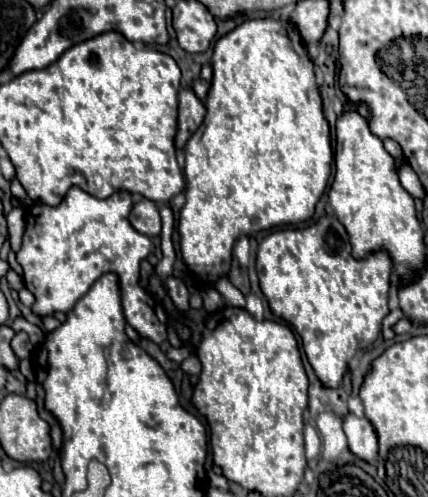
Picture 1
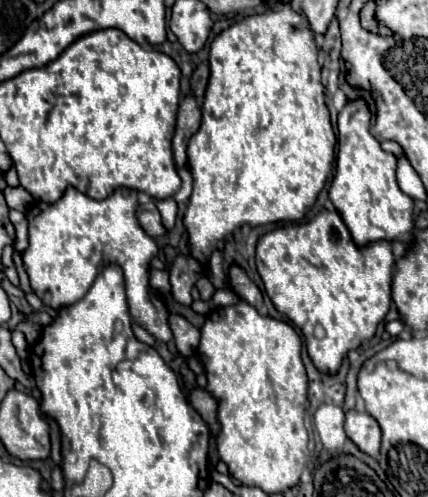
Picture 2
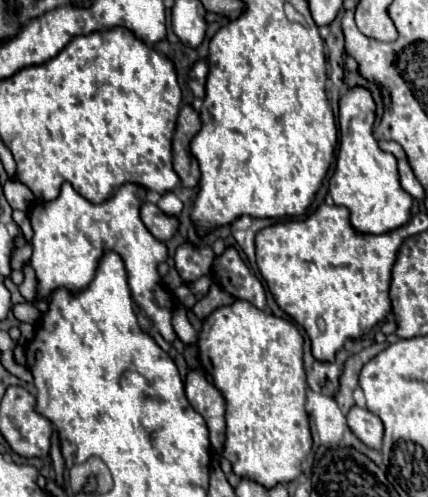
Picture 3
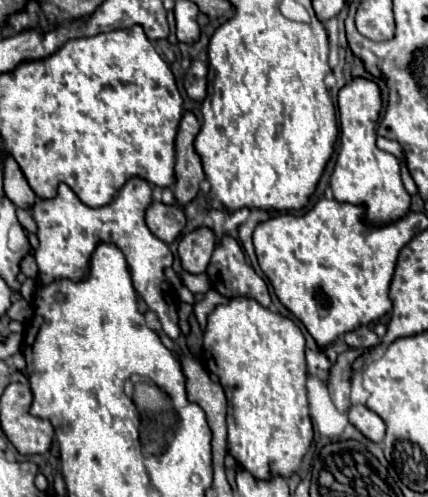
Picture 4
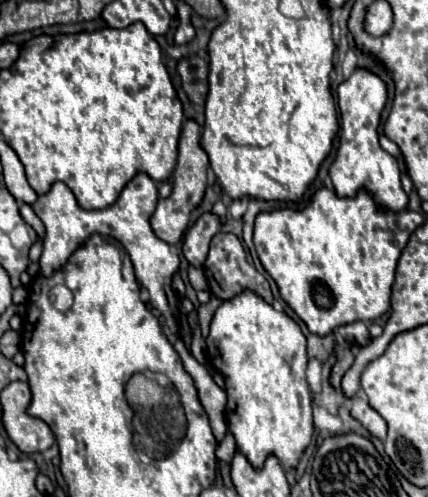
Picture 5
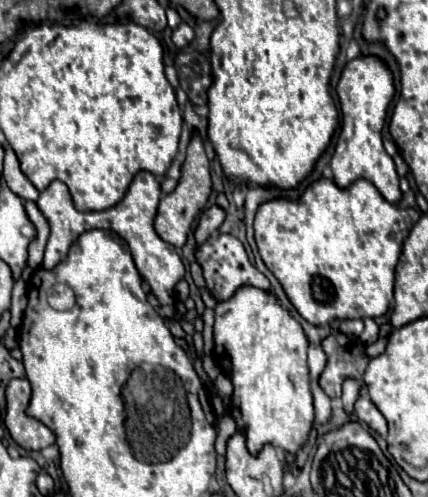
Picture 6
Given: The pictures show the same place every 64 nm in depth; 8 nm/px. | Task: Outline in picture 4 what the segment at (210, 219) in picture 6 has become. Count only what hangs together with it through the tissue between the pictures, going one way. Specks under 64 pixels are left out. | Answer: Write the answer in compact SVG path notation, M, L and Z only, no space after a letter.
M198 228L186 234L178 244L180 264L190 274L206 272L212 252L214 252L214 232L208 228Z

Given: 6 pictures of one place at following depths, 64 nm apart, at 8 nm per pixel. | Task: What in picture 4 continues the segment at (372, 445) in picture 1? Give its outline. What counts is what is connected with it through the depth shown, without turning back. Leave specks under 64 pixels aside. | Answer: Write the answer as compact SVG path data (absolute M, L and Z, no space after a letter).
M354 404L350 410L348 410L348 420L350 424L354 424L368 440L380 444L384 440L384 432L386 432L386 424L384 420L374 414L372 410L368 410L366 406L362 404Z

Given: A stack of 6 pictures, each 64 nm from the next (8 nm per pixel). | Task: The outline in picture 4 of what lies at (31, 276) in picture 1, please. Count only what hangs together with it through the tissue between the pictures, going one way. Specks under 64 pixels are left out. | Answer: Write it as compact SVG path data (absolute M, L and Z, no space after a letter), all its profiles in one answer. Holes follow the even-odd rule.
M142 178L128 180L120 192L114 196L114 200L100 208L90 208L80 202L80 198L68 188L68 184L58 186L56 198L50 200L36 200L32 206L32 218L38 226L38 248L36 248L36 264L38 264L38 278L40 284L52 284L56 280L72 280L80 282L88 276L90 270L90 258L94 248L100 242L116 244L128 262L132 284L138 296L148 304L152 312L156 312L162 330L168 334L168 338L176 340L180 336L178 328L178 314L176 314L176 296L170 294L170 286L164 278L164 268L172 266L172 252L168 246L158 240L144 222L144 210L152 202L152 188ZM172 310L174 310L174 322L172 322Z

